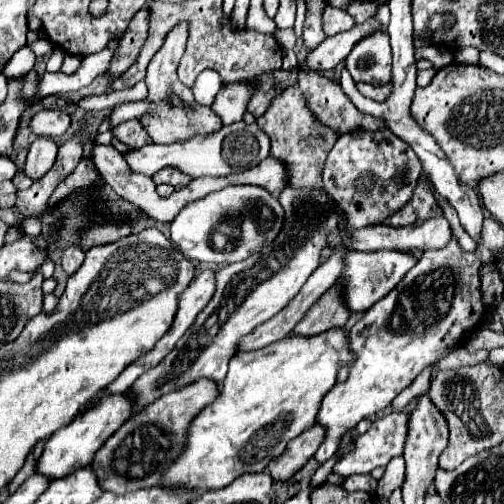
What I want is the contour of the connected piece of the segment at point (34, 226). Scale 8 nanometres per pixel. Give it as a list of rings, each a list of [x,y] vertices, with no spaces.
[[[30,216],[22,222],[23,230],[26,234],[37,236],[41,234],[42,226],[39,216]]]

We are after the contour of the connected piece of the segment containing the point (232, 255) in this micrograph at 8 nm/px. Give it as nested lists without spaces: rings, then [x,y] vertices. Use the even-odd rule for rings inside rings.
[[[227,186],[219,192],[211,192],[205,198],[189,202],[177,218],[171,222],[169,238],[171,242],[183,252],[185,258],[197,260],[197,262],[209,262],[209,264],[231,264],[249,258],[251,254],[263,250],[281,230],[283,226],[283,208],[275,196],[271,196],[267,190],[259,186]],[[221,224],[233,226],[231,238],[227,238],[223,250],[215,250],[213,246],[213,234],[223,228]]]

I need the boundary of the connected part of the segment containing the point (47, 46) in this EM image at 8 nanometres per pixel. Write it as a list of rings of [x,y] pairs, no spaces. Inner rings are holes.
[[[39,38],[37,42],[29,44],[29,48],[31,48],[37,56],[49,56],[49,54],[53,52],[53,46],[51,46],[51,42],[49,42],[47,38]]]

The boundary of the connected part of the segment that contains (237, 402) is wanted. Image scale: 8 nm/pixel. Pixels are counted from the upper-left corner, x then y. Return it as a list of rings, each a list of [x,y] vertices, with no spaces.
[[[343,328],[327,330],[323,334],[301,338],[291,334],[261,350],[235,354],[229,362],[229,372],[223,380],[219,398],[203,408],[189,428],[189,442],[185,452],[167,468],[161,486],[187,486],[195,490],[213,490],[231,484],[245,472],[263,472],[267,464],[279,456],[287,442],[299,436],[305,428],[313,426],[319,414],[323,396],[333,388],[337,372],[355,362],[355,352],[349,344],[349,332]]]

